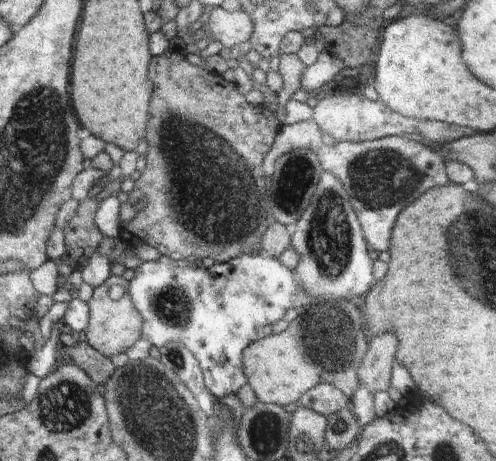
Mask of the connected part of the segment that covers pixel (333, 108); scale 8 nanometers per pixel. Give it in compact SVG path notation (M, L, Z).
M350 94L350 96L327 96L318 100L317 105L313 108L313 121L326 134L332 136L334 143L350 141L361 143L362 141L373 141L384 137L394 135L412 136L424 142L434 142L435 144L456 140L462 136L469 137L476 133L474 129L458 128L458 126L448 126L448 123L440 121L429 121L424 119L415 119L394 112L388 108L382 101L371 101L365 95Z

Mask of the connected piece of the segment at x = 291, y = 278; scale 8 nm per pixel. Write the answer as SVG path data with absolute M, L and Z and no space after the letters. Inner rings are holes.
M244 253L237 256L235 259L230 259L225 263L215 263L210 268L206 268L202 265L201 259L194 258L194 261L189 261L186 258L181 261L175 261L170 259L167 255L162 255L158 260L143 262L135 269L134 277L130 281L130 299L134 302L134 307L139 311L140 316L143 316L143 335L150 344L159 347L161 341L166 337L172 338L172 332L174 332L174 338L176 341L186 345L186 348L195 356L198 366L203 374L203 381L205 387L210 390L214 396L218 398L224 398L224 396L230 396L230 394L237 394L240 388L246 384L246 376L244 376L243 368L243 352L250 344L255 343L256 340L272 334L272 326L286 314L286 310L290 308L298 308L305 304L307 296L305 292L299 287L299 281L295 276L295 270L286 268L276 257L266 257L264 254Z

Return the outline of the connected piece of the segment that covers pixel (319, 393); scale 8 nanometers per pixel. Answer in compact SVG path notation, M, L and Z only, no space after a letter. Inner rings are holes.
M330 383L312 387L297 402L300 407L309 408L326 418L350 405L350 399Z

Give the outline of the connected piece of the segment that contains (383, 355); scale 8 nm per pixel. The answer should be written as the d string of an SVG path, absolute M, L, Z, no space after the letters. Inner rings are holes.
M392 334L372 337L371 348L360 364L359 379L373 395L376 392L386 392L390 388L396 354L398 344Z

